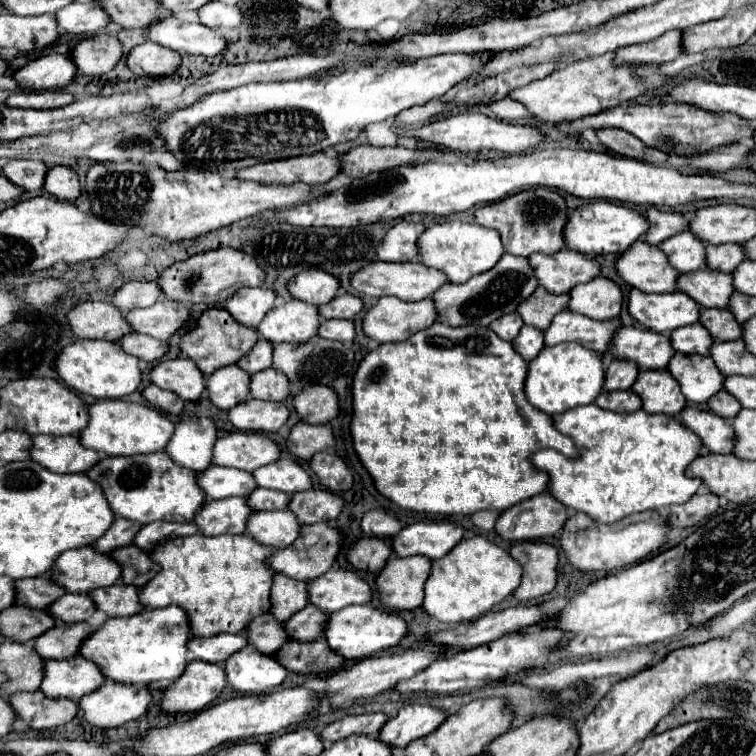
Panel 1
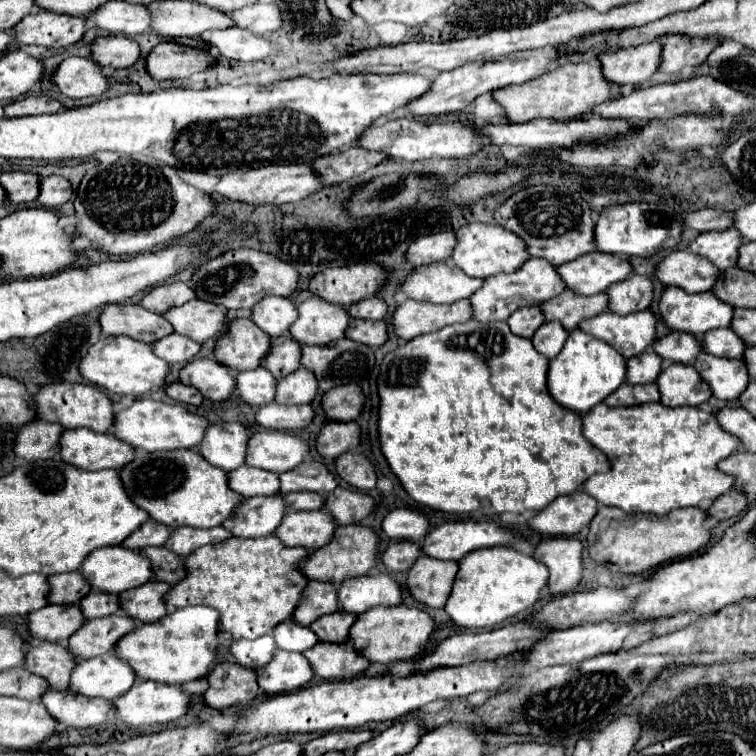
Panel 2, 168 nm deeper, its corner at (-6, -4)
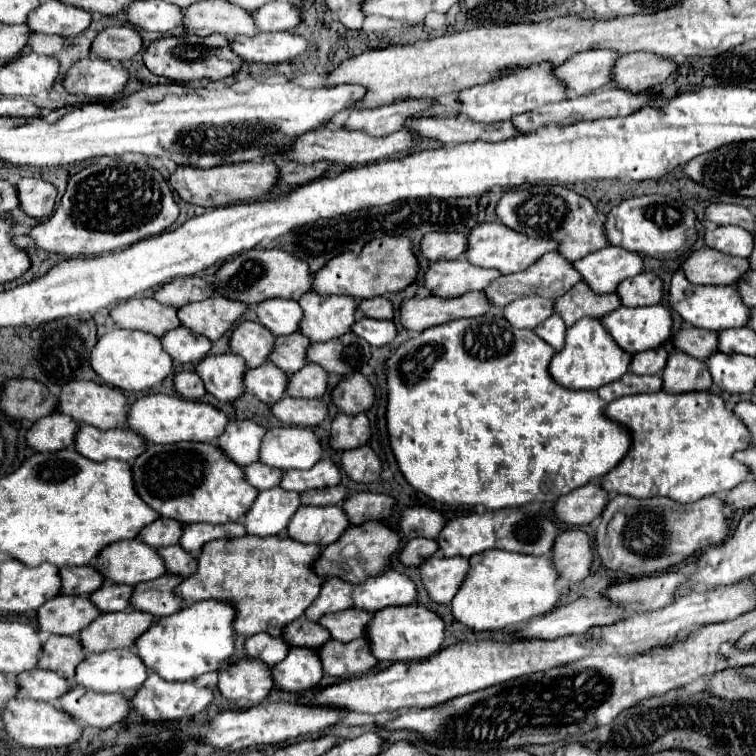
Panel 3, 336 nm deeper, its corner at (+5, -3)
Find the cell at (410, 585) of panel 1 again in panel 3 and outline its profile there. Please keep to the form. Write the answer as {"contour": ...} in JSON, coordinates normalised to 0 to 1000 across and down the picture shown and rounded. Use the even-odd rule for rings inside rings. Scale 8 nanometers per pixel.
{"contour":[[[571,734],[553,750],[553,758],[558,774],[566,782],[566,790],[577,798],[593,800],[619,758],[619,739],[614,737],[590,739],[582,734]]]}

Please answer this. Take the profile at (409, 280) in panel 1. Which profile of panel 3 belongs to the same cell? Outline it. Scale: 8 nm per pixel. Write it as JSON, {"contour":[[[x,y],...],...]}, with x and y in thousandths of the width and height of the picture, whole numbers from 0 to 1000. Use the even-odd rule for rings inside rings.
{"contour":[[[616,343],[577,345],[569,348],[569,353],[561,361],[561,380],[577,393],[598,396],[614,390],[616,385],[640,382],[659,364],[659,358],[627,353]]]}

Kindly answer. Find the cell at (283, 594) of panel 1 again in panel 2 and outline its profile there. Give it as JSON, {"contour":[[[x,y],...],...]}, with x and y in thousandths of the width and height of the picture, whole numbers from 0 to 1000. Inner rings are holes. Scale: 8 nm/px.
{"contour":[[[411,767],[401,783],[401,799],[390,807],[388,820],[401,828],[411,828],[422,815],[448,807],[446,775],[440,770]]]}

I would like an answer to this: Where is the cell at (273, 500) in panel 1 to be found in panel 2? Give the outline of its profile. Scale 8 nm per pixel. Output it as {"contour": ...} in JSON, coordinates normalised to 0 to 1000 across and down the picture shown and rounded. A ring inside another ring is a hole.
{"contour":[[[385,651],[374,656],[382,675],[427,675],[430,656],[417,651]]]}

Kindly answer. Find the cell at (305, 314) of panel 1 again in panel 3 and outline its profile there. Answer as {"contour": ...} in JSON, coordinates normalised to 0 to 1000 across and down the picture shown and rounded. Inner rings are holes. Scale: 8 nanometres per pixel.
{"contour":[[[405,388],[397,393],[399,425],[397,440],[415,451],[444,448],[463,438],[463,430],[471,425],[471,398],[455,390],[418,390]]]}

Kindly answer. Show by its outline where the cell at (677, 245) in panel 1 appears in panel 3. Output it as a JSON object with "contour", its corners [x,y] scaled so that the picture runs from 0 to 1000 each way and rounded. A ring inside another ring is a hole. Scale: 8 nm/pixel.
{"contour":[[[958,298],[947,303],[937,303],[931,308],[931,321],[939,329],[947,329],[958,337],[974,337],[974,340],[989,340],[995,332],[995,308],[974,300],[974,298]]]}

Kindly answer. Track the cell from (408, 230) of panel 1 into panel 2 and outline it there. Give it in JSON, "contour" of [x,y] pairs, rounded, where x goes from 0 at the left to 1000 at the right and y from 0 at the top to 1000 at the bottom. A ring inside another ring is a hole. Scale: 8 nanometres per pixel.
{"contour":[[[599,304],[554,312],[554,317],[549,317],[541,325],[538,344],[546,352],[573,349],[573,347],[589,347],[599,336],[602,325],[604,325],[604,315],[602,315]]]}

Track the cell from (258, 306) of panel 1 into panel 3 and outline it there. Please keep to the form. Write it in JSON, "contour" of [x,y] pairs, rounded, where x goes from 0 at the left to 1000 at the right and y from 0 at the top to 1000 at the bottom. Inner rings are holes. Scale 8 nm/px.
{"contour":[[[352,396],[339,406],[341,425],[360,438],[360,443],[384,443],[394,438],[399,409],[386,396]]]}

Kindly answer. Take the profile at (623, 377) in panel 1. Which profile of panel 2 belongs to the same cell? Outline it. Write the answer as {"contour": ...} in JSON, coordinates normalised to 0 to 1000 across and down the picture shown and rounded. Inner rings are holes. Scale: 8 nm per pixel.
{"contour":[[[861,460],[835,476],[829,476],[829,505],[837,508],[858,508],[866,505],[874,495],[877,474],[866,468]]]}

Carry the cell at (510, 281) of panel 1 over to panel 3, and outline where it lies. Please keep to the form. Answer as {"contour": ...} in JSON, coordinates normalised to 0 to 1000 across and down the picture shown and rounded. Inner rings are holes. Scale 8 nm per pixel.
{"contour":[[[725,335],[717,337],[709,348],[704,348],[704,353],[698,353],[698,358],[688,358],[688,361],[677,361],[677,364],[661,364],[661,369],[653,369],[643,382],[643,393],[648,406],[653,409],[664,409],[672,401],[688,396],[690,390],[712,390],[712,393],[722,393],[722,396],[738,396],[741,390],[746,390],[749,385],[754,385],[762,374],[767,372],[767,364],[757,356],[757,348],[751,348],[746,340],[741,340],[738,335]]]}

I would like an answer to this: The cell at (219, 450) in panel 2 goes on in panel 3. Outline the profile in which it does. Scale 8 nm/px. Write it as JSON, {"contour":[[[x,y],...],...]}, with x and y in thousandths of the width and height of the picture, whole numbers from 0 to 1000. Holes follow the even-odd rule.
{"contour":[[[304,557],[296,567],[296,575],[291,575],[286,586],[291,586],[291,594],[299,597],[302,607],[317,612],[317,618],[325,618],[341,607],[341,594],[349,573],[352,567],[336,557]]]}

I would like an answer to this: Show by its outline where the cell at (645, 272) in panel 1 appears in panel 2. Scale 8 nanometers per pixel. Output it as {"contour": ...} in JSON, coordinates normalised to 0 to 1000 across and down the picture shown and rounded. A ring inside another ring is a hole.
{"contour":[[[909,331],[882,336],[869,352],[869,368],[880,378],[901,378],[909,386],[938,386],[954,368],[954,357],[933,339]]]}

